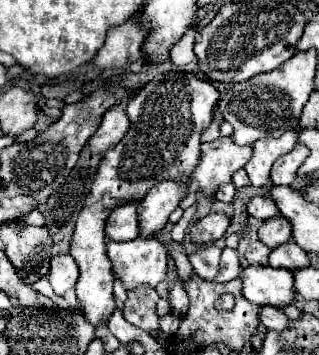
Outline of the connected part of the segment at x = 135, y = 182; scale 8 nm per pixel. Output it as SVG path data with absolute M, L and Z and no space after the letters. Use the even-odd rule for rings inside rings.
M169 70L155 76L129 98L125 112L131 120L131 128L115 148L105 152L101 172L97 172L97 180L93 182L93 194L89 194L89 200L77 218L69 250L79 266L79 280L75 286L77 298L85 318L95 328L107 322L115 308L113 270L105 254L103 232L109 212L121 204L143 200L145 192L159 180L189 180L201 158L199 136L211 122L217 100L219 92L209 80L183 70Z

